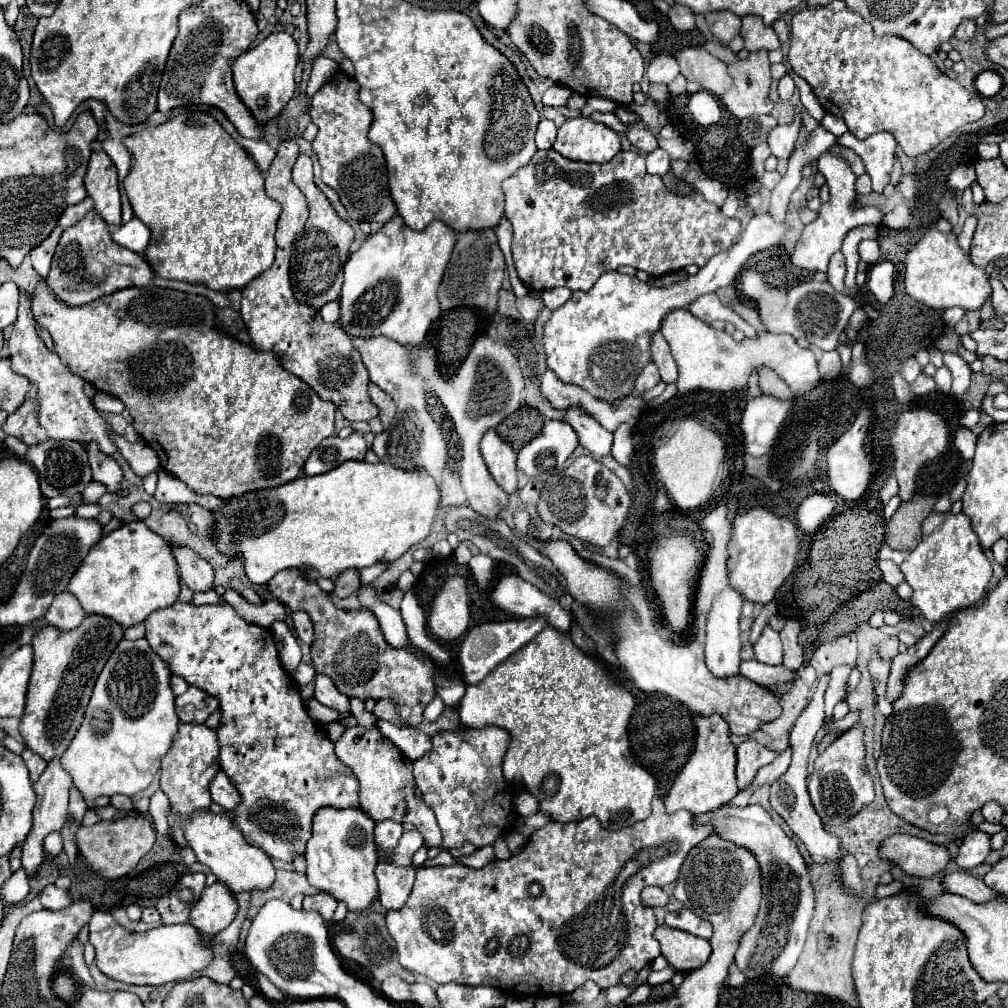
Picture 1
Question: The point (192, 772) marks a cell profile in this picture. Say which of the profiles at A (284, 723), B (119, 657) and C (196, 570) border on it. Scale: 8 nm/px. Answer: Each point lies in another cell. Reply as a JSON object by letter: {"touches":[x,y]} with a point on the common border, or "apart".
{"A":{"touches":[219,749]},"B":{"touches":[170,747]},"C":"apart"}

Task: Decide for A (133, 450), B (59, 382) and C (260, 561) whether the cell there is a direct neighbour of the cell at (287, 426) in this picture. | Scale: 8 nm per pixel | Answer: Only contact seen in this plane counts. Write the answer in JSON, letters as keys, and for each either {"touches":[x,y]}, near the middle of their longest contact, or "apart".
{"A":{"touches":[156,453]},"B":{"touches":[67,366]},"C":{"touches":[265,489]}}

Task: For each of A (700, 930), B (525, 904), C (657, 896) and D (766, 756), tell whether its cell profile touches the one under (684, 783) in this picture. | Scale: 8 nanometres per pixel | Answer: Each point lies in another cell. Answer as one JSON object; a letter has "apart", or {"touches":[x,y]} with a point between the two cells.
{"A":"apart","B":{"touches":[677,810]},"C":"apart","D":{"touches":[735,769]}}

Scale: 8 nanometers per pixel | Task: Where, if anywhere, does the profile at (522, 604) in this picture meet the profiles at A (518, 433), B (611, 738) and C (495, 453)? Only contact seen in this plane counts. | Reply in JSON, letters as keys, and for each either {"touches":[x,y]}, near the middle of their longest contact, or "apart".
{"A":"apart","B":{"touches":[558,629]},"C":"apart"}

